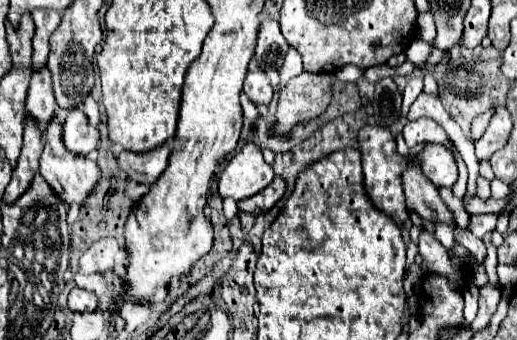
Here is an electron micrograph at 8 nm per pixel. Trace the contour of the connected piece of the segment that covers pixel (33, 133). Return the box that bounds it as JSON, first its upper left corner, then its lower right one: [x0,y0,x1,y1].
[18,115,42,171]

